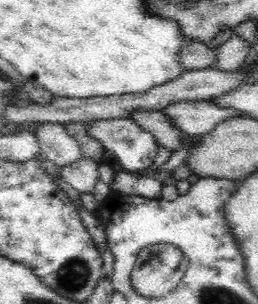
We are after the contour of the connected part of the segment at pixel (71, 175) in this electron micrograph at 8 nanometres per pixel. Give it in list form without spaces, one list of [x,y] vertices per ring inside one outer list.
[[[82,157],[70,166],[60,168],[60,176],[74,190],[78,190],[80,193],[92,193],[100,176],[102,176],[100,170],[102,170],[103,163],[103,161],[97,162],[94,159]]]

